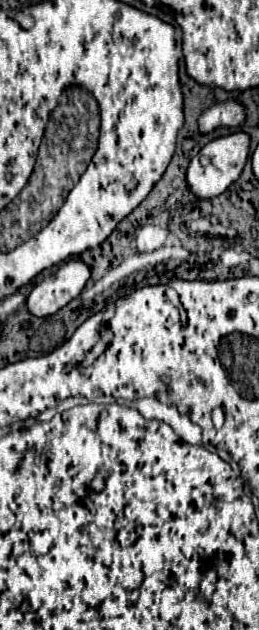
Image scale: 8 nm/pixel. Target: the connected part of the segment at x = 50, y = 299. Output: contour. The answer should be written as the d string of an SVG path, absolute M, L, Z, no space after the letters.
M82 260L64 262L56 274L42 280L30 292L26 304L34 316L52 316L74 300L90 280L90 266Z

